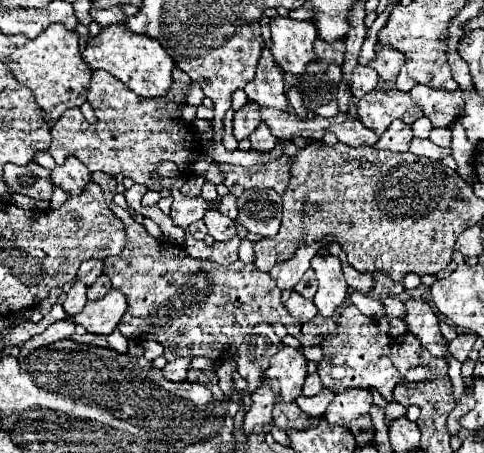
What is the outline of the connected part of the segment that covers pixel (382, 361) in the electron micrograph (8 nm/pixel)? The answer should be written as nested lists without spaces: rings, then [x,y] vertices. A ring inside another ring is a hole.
[[[346,306],[338,318],[338,330],[324,336],[322,340],[322,350],[324,358],[318,364],[318,374],[324,382],[324,386],[332,392],[344,392],[348,388],[376,388],[388,402],[392,402],[392,390],[394,386],[402,382],[418,382],[418,380],[428,380],[436,378],[434,372],[430,372],[424,366],[418,366],[410,370],[410,374],[400,376],[400,372],[392,366],[388,358],[388,346],[390,346],[388,334],[382,334],[378,324],[364,316],[356,306]]]

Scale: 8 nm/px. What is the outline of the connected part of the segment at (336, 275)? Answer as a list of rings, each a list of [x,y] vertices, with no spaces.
[[[314,256],[312,270],[318,278],[318,292],[314,304],[324,318],[332,318],[334,312],[346,302],[348,286],[342,274],[342,264],[338,256]]]

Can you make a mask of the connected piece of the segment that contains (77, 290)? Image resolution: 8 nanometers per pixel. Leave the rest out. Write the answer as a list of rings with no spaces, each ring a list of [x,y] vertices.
[[[76,280],[72,284],[72,288],[70,288],[70,292],[66,294],[66,300],[64,300],[62,306],[64,306],[66,314],[74,316],[74,314],[78,314],[84,308],[84,304],[86,304],[86,284]]]

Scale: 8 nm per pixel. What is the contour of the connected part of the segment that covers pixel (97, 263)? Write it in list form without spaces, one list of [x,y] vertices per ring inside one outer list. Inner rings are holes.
[[[90,258],[86,262],[82,262],[80,270],[78,270],[78,278],[84,280],[88,286],[102,274],[102,260],[96,260],[96,258]]]

